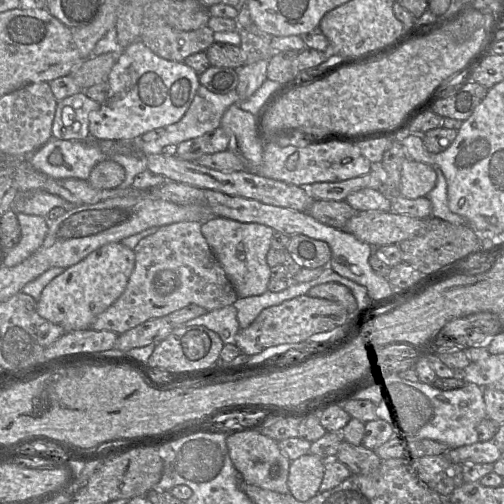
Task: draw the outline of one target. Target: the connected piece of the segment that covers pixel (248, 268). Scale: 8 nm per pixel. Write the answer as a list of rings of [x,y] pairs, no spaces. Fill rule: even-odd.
[[[216,217],[202,223],[201,233],[238,298],[261,295],[268,290],[271,268],[267,264],[266,255],[271,248],[274,234],[272,228],[259,223],[242,223],[229,218]]]

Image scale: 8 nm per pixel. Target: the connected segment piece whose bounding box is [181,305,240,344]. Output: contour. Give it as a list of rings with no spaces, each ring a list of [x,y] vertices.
[[[227,305],[191,319],[181,326],[205,326],[219,335],[224,344],[235,344],[235,336],[240,330],[237,311],[233,305]]]

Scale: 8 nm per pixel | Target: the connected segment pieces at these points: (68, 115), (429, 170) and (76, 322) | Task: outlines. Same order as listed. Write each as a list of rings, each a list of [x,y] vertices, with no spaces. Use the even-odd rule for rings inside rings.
[[[79,92],[58,101],[52,124],[52,138],[87,141],[89,113],[100,108],[100,103]]]
[[[406,157],[402,164],[398,193],[405,198],[425,197],[435,187],[437,174],[431,165]]]
[[[121,242],[106,244],[55,277],[37,300],[37,313],[61,326],[65,332],[90,329],[95,318],[111,306],[126,289],[135,266],[134,250]]]

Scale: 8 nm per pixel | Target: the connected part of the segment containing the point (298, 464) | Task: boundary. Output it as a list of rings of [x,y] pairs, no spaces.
[[[313,454],[290,461],[288,488],[292,496],[306,502],[319,493],[324,477],[325,461]]]

